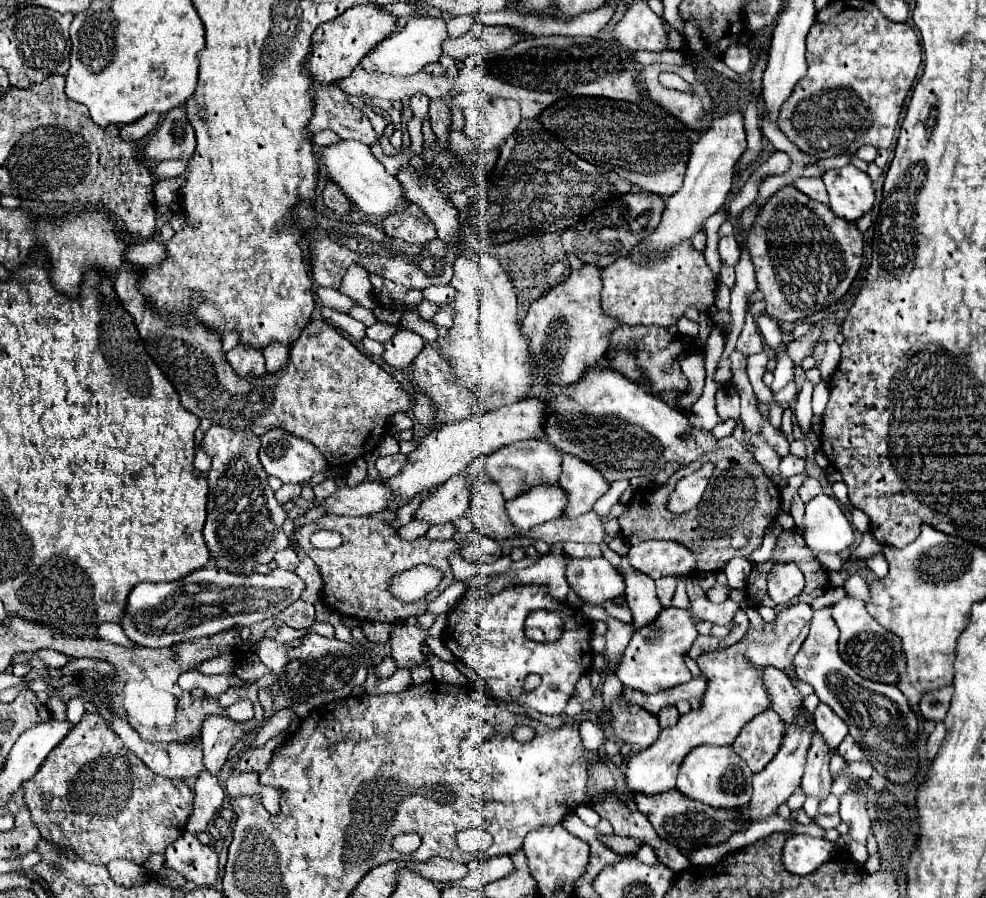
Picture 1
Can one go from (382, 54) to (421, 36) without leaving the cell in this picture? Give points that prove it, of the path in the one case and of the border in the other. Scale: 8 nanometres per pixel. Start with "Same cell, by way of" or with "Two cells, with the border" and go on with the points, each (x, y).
Same cell, by way of (420, 36)

